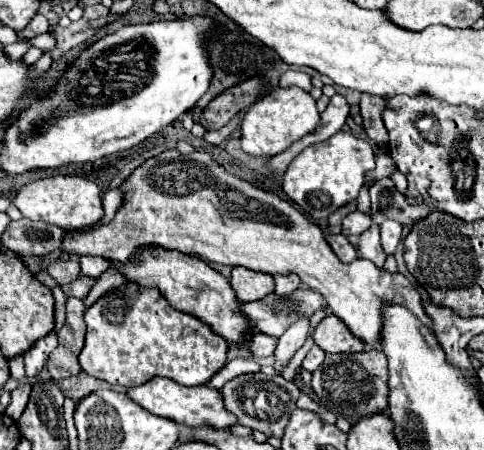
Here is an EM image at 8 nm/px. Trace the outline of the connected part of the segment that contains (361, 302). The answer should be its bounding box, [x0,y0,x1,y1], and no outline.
[61,149,431,347]

